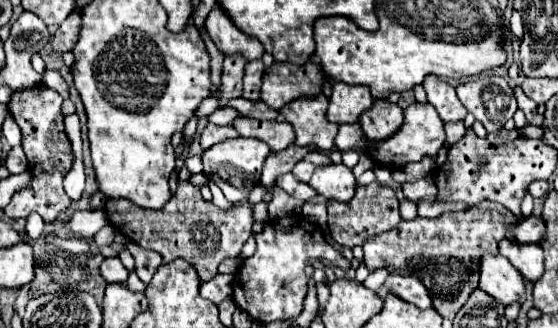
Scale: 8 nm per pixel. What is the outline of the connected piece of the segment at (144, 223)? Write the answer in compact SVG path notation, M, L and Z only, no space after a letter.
M189 181L177 183L175 195L163 211L145 211L129 201L109 201L109 205L105 205L105 213L111 225L115 225L127 239L143 249L157 251L165 265L177 257L189 261L199 271L201 281L213 279L223 259L239 257L253 225L253 207L249 203L221 211L213 203L203 201L199 187Z

